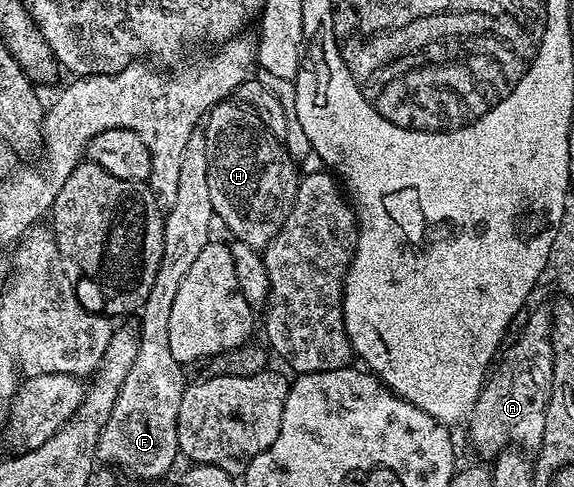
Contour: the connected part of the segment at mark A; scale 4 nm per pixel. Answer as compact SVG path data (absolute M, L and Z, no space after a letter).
M530 309L528 315L527 328L512 339L513 343L510 341L504 347L467 423L469 438L481 454L496 456L506 448L537 448L543 440L544 412L555 381L552 368L553 315L548 309Z

